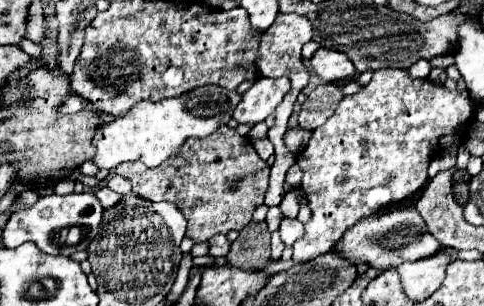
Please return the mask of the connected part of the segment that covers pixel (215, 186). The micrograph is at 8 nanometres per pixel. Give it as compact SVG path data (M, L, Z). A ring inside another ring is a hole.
M229 126L217 128L207 138L187 140L179 154L167 158L157 168L147 168L145 164L139 164L139 162L127 162L127 164L117 166L117 174L131 180L135 196L143 196L143 200L173 202L187 218L187 234L185 236L191 238L195 244L207 242L215 234L227 234L229 230L245 228L251 222L251 212L263 204L263 196L269 186L269 166L257 168L257 152L251 146L251 140L245 136L239 136Z

